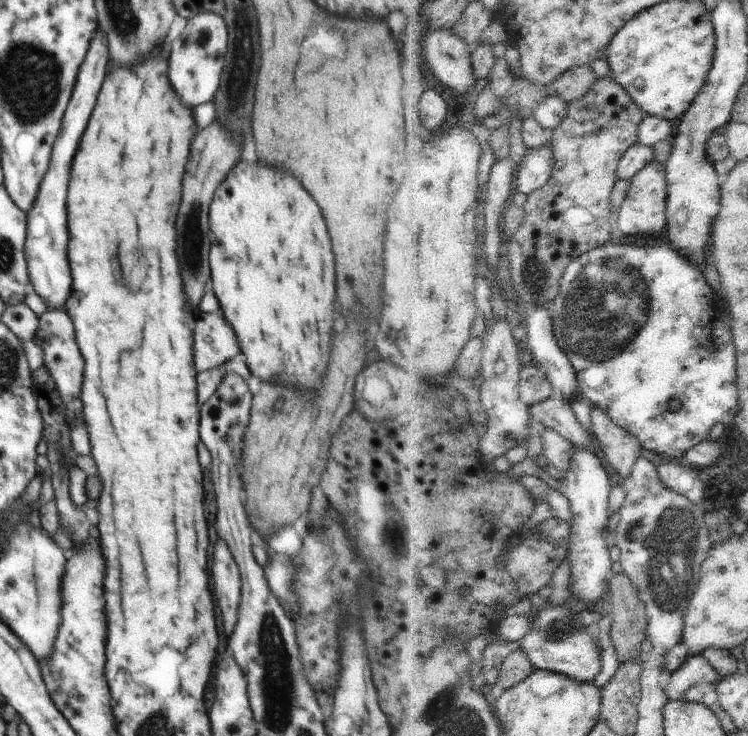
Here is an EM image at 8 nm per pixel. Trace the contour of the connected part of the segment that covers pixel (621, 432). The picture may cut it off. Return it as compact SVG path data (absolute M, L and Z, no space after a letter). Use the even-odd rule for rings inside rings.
M600 407L592 413L593 427L599 444L599 451L607 466L618 476L633 476L638 460L642 458L645 445L635 434L628 432Z

